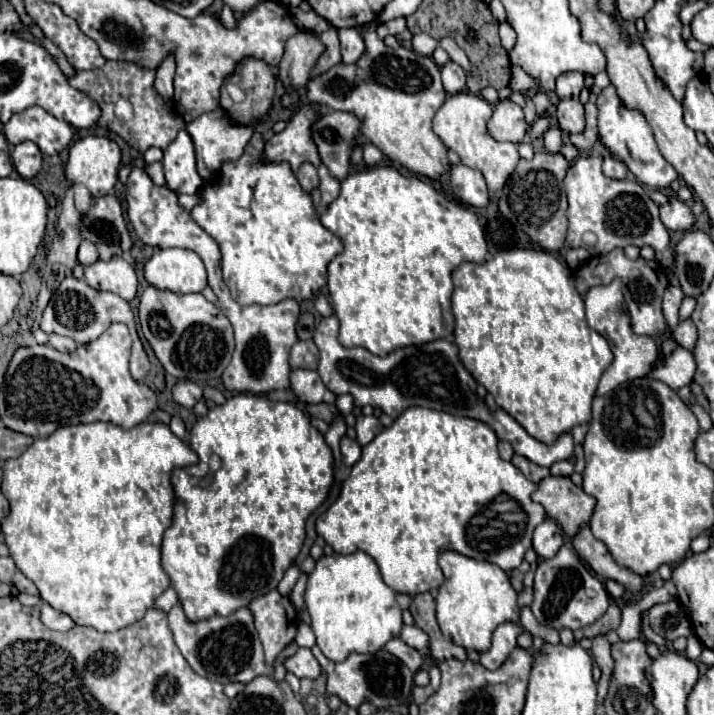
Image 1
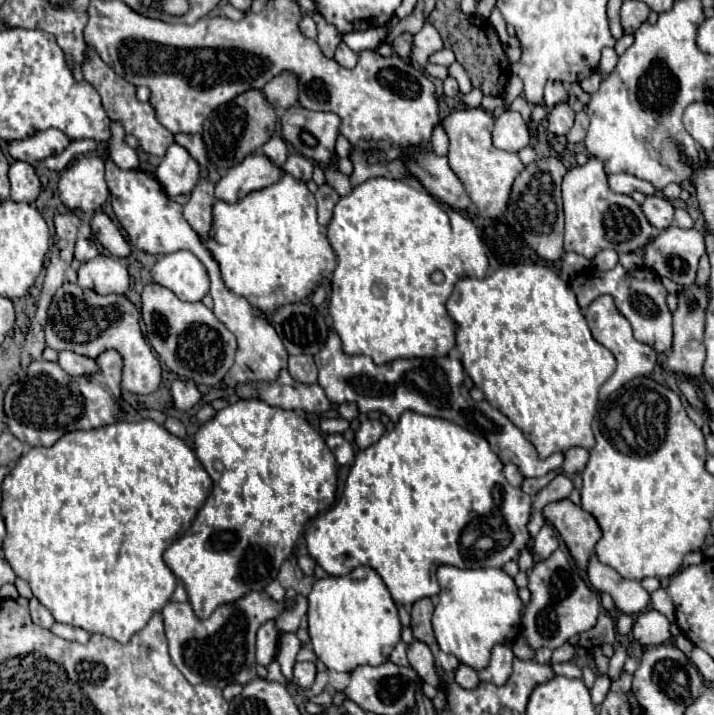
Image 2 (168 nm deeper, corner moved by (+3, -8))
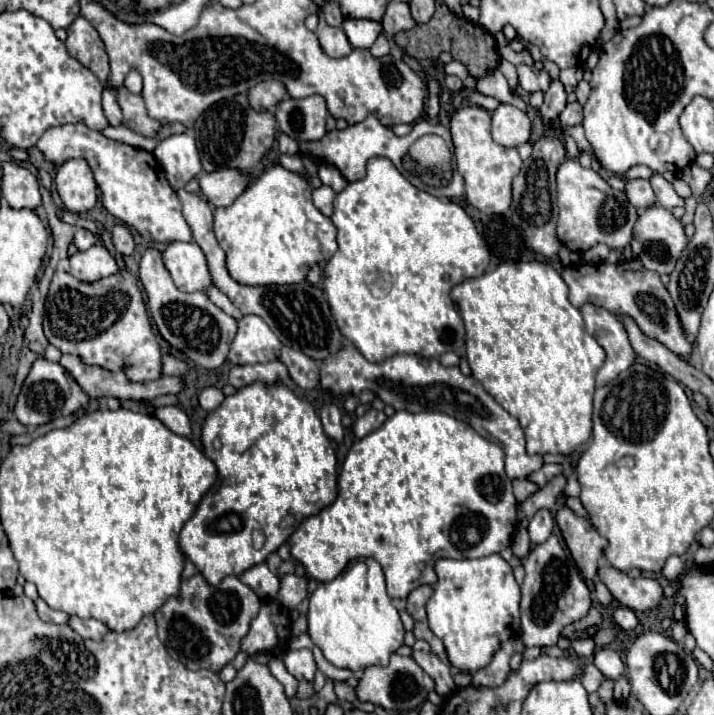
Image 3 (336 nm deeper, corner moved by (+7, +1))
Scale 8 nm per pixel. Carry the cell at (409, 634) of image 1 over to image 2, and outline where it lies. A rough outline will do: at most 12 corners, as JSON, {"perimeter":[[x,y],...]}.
{"perimeter":[[413,639],[407,657],[417,675],[437,687],[431,649]]}

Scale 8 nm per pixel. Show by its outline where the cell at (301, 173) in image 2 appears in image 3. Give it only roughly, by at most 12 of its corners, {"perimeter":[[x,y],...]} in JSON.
{"perimeter":[[279,134],[281,154],[299,154],[299,144]]}

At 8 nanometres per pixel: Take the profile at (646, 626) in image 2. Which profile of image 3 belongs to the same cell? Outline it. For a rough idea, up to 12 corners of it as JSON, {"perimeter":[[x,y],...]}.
{"perimeter":[[615,608],[611,620],[623,630],[639,624],[631,608]]}

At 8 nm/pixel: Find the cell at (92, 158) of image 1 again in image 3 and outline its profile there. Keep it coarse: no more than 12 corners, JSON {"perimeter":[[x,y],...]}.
{"perimeter":[[85,160],[57,168],[55,188],[67,212],[97,204],[97,184]]}

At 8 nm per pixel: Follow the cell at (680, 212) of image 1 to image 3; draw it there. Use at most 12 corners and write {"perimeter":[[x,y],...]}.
{"perimeter":[[649,180],[625,182],[627,200],[637,210],[655,204]]}

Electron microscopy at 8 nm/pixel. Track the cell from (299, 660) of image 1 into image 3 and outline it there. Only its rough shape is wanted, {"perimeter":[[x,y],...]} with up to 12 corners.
{"perimeter":[[287,650],[285,668],[297,680],[313,680],[311,650]]}

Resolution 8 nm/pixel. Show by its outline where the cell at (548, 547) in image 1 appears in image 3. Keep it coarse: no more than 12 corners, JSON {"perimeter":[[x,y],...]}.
{"perimeter":[[537,510],[529,522],[529,538],[541,544],[551,536],[555,518],[551,510]]}

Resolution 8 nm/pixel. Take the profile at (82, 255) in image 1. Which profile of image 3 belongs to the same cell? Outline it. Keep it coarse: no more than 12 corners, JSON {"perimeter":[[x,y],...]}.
{"perimeter":[[89,230],[75,232],[75,246],[87,250],[95,244],[95,236]]}

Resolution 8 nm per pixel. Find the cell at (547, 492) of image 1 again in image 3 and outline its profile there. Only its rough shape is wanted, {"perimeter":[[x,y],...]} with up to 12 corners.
{"perimeter":[[559,508],[555,520],[587,580],[607,546],[593,524]]}

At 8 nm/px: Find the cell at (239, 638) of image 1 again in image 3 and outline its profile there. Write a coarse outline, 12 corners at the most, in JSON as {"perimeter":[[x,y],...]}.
{"perimeter":[[201,574],[155,612],[169,656],[219,672],[239,652],[259,596]]}

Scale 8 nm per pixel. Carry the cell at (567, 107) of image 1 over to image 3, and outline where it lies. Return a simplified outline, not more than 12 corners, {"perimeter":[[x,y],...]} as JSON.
{"perimeter":[[553,80],[539,108],[545,122],[557,120],[565,108],[563,84]]}

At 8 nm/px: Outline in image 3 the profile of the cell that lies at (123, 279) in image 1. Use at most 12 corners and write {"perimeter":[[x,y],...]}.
{"perimeter":[[105,246],[69,258],[69,274],[97,282],[119,272]]}

